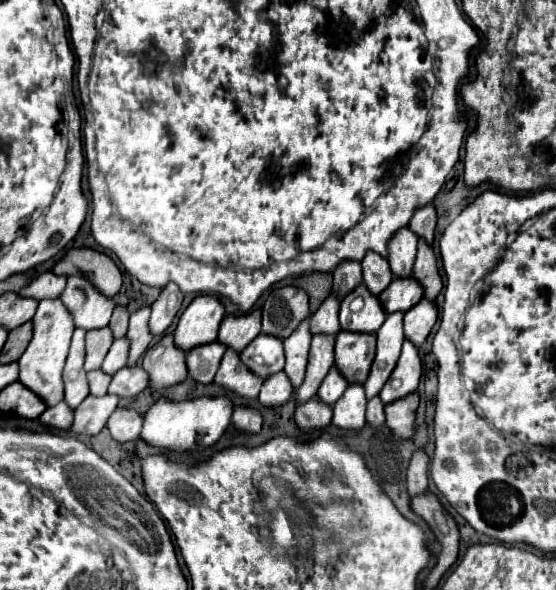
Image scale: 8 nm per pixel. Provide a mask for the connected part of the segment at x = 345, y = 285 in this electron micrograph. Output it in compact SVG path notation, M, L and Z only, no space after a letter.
M341 262L339 270L333 272L331 294L339 294L339 300L343 300L359 284L361 284L361 264L359 262Z

